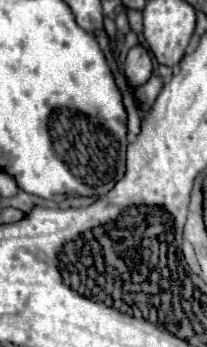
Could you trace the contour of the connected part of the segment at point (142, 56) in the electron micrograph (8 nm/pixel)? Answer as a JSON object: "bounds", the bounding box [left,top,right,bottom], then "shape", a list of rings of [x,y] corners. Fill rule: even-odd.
{"bounds":[125,44,153,88],"shape":[[[141,44],[133,46],[125,60],[125,74],[127,74],[129,84],[137,88],[151,76],[151,70],[153,70],[153,64],[151,64],[149,52]]]}

